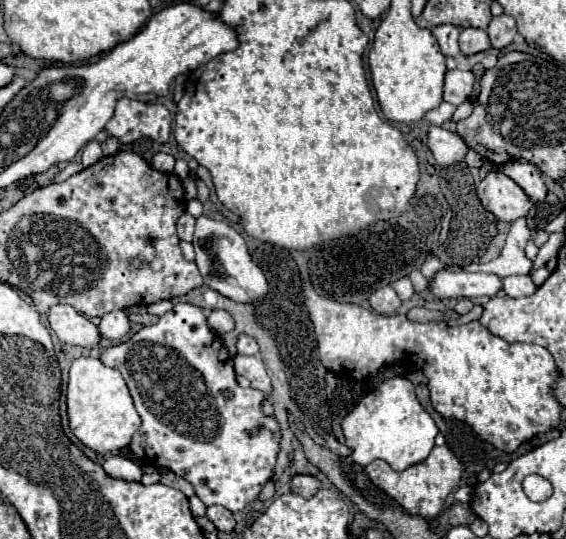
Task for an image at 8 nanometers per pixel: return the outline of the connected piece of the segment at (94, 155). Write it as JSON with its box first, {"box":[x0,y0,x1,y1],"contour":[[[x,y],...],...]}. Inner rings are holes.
{"box":[82,141,104,167],"contour":[[[90,141],[90,143],[84,145],[84,149],[82,149],[82,165],[84,167],[94,165],[102,157],[104,157],[104,153],[102,153],[102,147],[100,147],[98,141]]]}

